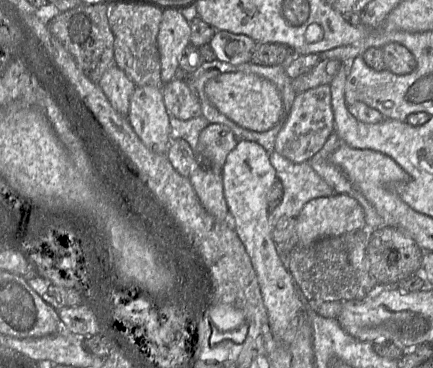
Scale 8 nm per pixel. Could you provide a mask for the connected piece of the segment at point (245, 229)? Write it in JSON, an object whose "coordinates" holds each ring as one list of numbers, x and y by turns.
{"coordinates":[[239,141,228,154,221,177,224,197,230,213,229,222,251,259,267,310,269,327,275,337,283,338,290,322,302,309,306,309,308,303,320,316,338,317,346,301,307,302,299,294,290,272,282,263,279,248,272,238,273,226,269,218,268,194,277,181,269,152,256,142]]}

